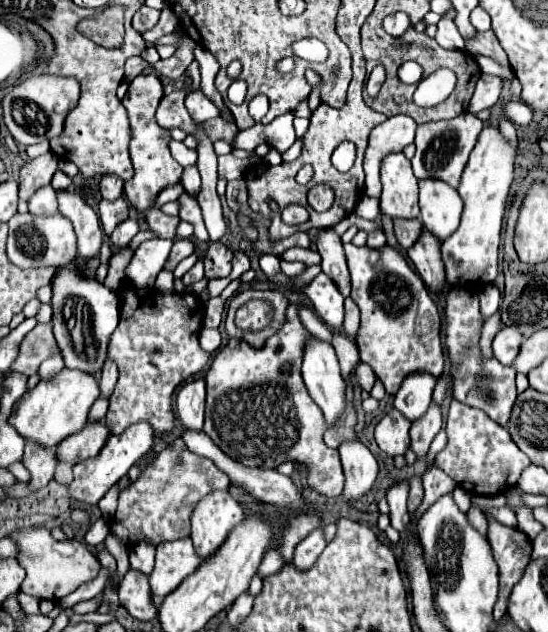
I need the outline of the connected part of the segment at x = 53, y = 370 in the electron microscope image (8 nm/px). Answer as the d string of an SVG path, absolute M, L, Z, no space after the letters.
M57 350L51 358L47 358L41 366L39 366L39 374L41 374L41 380L45 380L45 378L51 378L53 374L57 374L61 368L65 366L65 362L63 362L63 358L61 358L61 352Z

